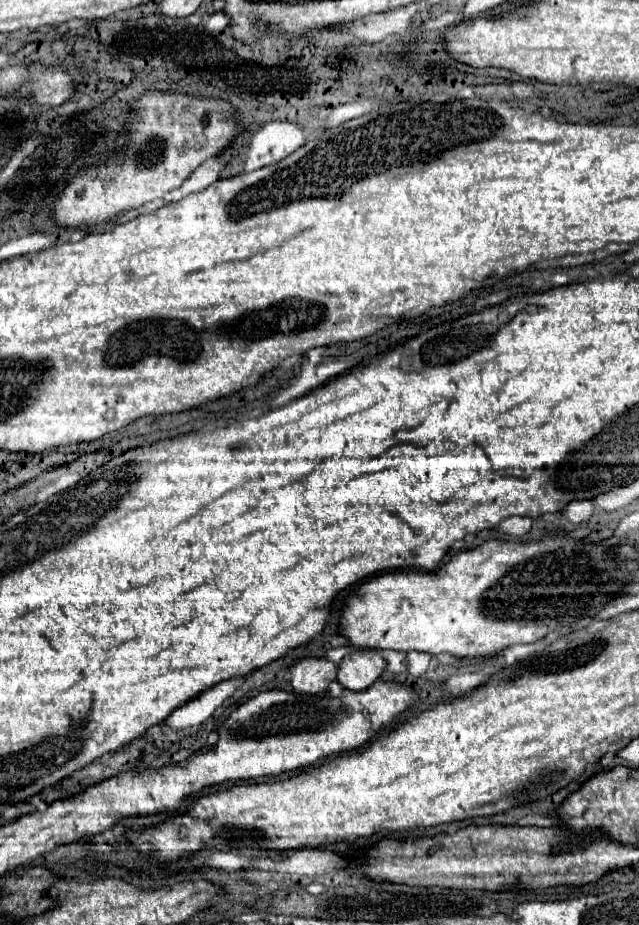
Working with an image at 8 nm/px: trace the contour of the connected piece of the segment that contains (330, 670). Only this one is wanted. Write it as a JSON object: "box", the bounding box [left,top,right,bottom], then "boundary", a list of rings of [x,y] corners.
{"box":[290,658,338,694],"boundary":[[[306,658],[298,662],[290,674],[292,674],[292,688],[296,692],[306,692],[306,694],[322,694],[328,690],[330,682],[336,680],[338,664],[324,660],[324,658]]]}

